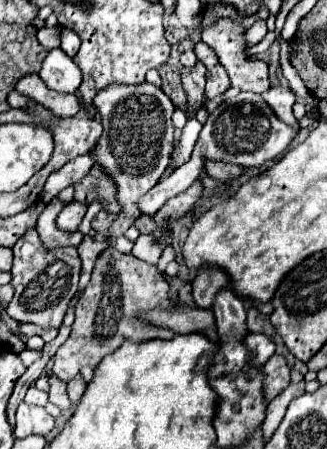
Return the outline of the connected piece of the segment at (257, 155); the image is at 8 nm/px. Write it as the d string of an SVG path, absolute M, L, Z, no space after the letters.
M241 91L231 101L223 101L207 117L189 161L179 169L175 169L175 173L171 173L165 181L157 183L149 193L145 193L145 197L141 197L139 201L139 209L145 215L153 217L167 199L179 195L195 179L199 179L199 175L205 171L205 165L209 161L223 161L223 163L233 163L243 167L261 167L267 161L277 159L287 149L293 137L295 137L295 131L275 117L273 109L261 99L261 95L255 95L251 91Z

